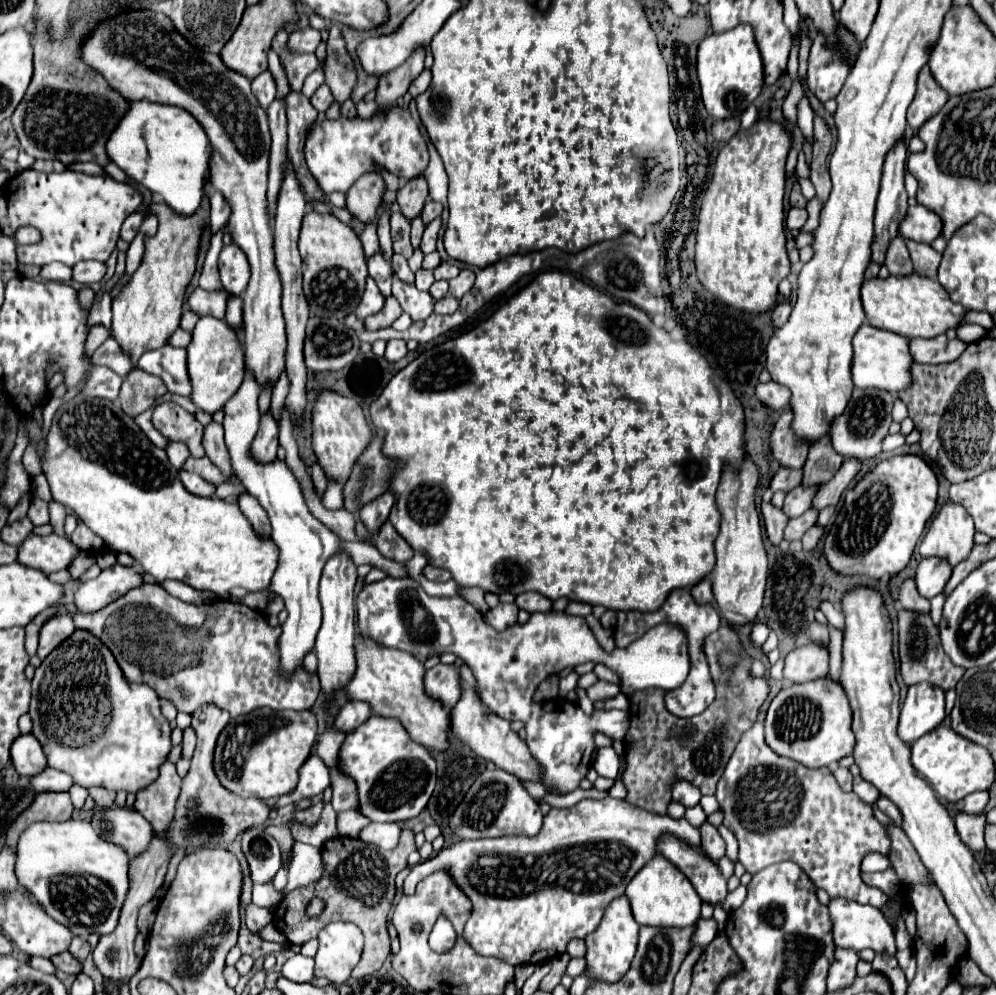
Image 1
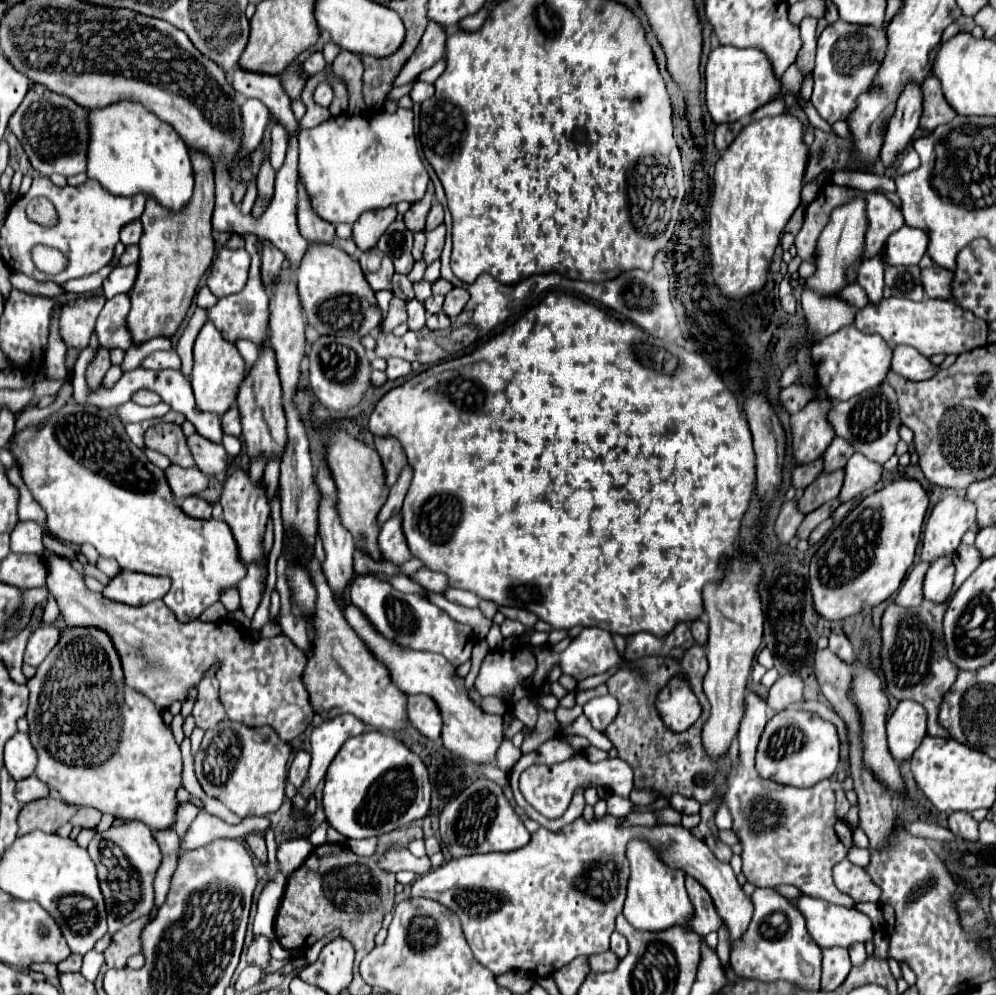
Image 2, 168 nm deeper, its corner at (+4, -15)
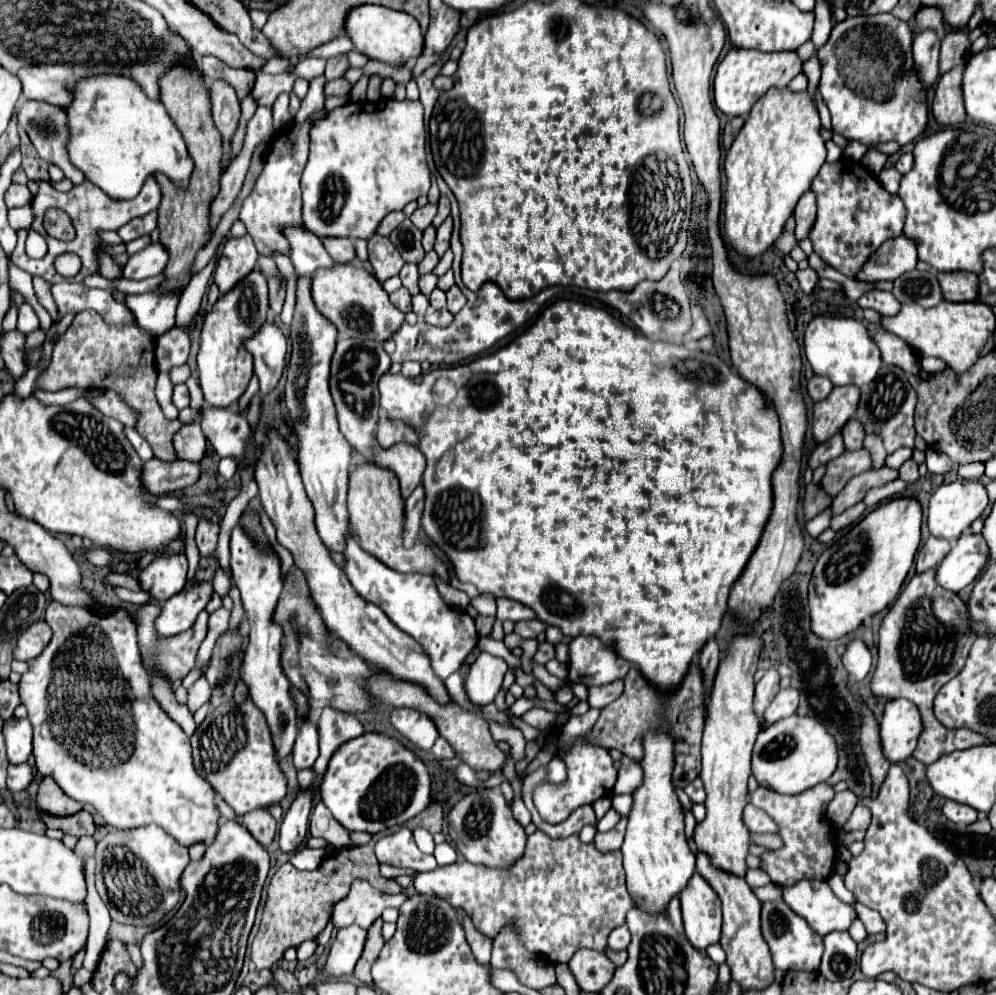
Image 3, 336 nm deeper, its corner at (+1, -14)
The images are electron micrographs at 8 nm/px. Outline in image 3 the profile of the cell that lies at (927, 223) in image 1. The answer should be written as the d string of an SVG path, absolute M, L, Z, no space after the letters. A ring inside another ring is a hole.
M893 238L891 242L883 242L883 246L871 254L863 270L859 272L859 280L877 282L877 280L895 280L905 272L915 270L917 264L915 242L911 238Z

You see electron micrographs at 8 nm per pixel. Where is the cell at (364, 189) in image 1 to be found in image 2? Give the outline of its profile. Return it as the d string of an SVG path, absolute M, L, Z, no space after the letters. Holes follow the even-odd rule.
M386 207L380 211L368 211L364 213L352 227L354 227L354 243L360 251L368 251L376 247L382 233L390 227L390 223L396 219L396 207Z

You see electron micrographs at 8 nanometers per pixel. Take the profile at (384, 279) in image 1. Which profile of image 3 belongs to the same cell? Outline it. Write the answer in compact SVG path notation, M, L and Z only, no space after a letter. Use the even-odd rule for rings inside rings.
M371 236L369 238L369 262L373 266L373 274L379 282L385 282L391 276L397 276L401 266L405 264L395 246L385 236Z

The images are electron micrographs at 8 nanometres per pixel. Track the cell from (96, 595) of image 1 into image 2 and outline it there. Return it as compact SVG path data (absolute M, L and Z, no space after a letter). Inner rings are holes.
M122 571L118 577L110 581L108 587L104 587L104 597L110 597L112 601L120 601L126 605L146 605L150 601L162 599L170 591L170 579L168 577L156 577L136 571Z

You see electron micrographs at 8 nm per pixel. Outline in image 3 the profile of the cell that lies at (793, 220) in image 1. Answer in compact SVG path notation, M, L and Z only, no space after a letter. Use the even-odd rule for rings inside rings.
M851 160L825 164L811 184L817 196L817 220L809 232L815 254L837 272L857 278L867 258L889 238L903 234L907 210L897 194L889 194L865 166ZM853 168L853 170L851 170Z

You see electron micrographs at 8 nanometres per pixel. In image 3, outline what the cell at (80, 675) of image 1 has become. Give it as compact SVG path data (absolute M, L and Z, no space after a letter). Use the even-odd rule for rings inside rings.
M51 602L45 612L45 622L53 628L53 638L37 658L27 662L29 672L23 674L19 682L19 694L33 726L37 772L51 776L69 798L95 808L113 828L159 824L183 846L211 842L219 818L213 788L193 768L189 738L183 734L181 726L167 716L151 692L151 680L143 670L135 624L129 614L121 610L113 616L101 616L85 608ZM81 734L109 734L109 738L97 748L85 748Z

